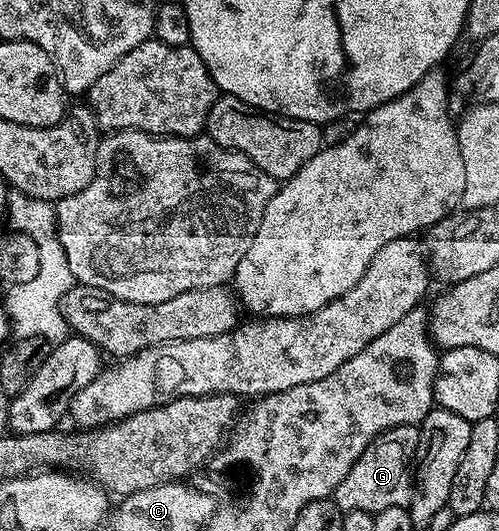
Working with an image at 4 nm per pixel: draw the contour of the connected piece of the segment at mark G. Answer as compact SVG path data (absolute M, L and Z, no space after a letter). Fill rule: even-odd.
M418 426L394 427L381 433L367 446L365 453L357 457L353 469L345 473L345 481L337 485L333 496L335 503L343 512L365 509L374 513L381 509L393 509L394 507L410 508L413 464L416 462L418 450Z

